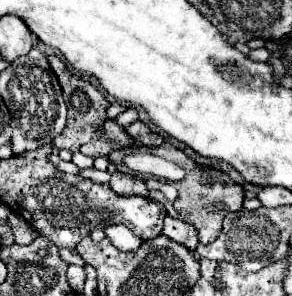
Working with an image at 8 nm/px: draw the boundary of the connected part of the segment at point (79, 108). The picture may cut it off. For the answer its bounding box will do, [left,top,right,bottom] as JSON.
[48,55,110,153]

